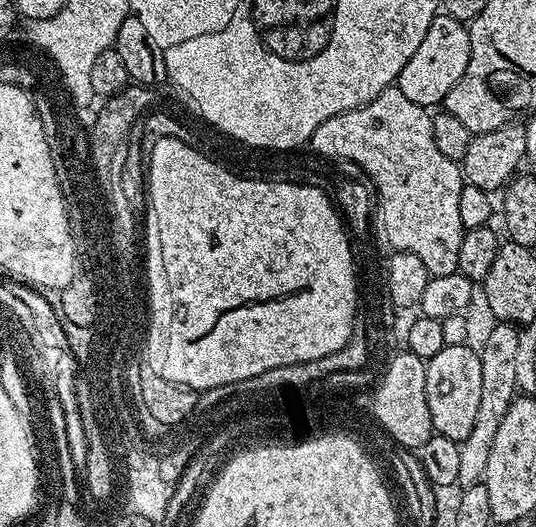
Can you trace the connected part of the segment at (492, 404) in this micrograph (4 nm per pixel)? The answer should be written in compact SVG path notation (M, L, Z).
M497 322L482 349L479 357L482 361L481 402L478 405L477 417L473 429L468 437L460 444L460 470L457 486L464 490L470 485L481 482L486 471L486 464L490 459L490 449L493 448L495 434L502 423L502 419L509 411L512 400L516 397L515 354L517 354L519 330L508 323Z

